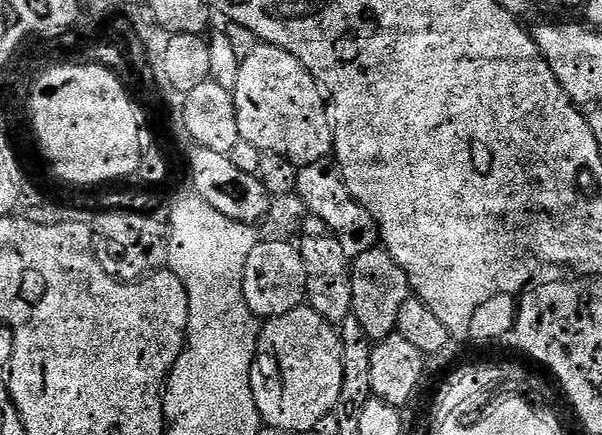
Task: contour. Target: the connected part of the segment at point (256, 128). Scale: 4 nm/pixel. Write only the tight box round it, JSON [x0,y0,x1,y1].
[233,42,329,158]

